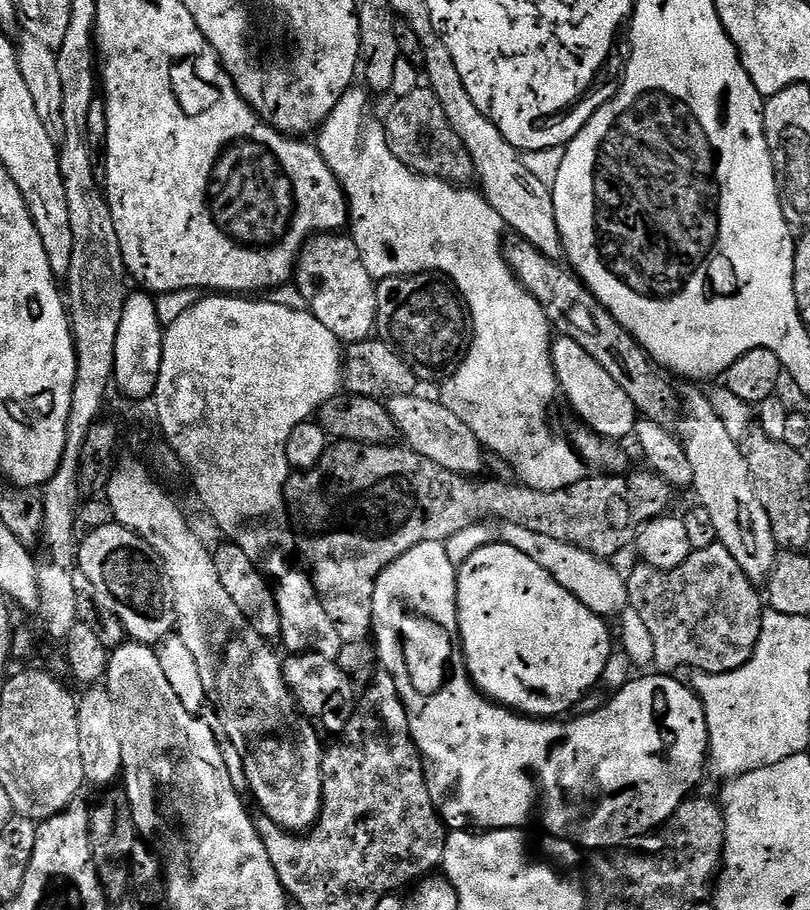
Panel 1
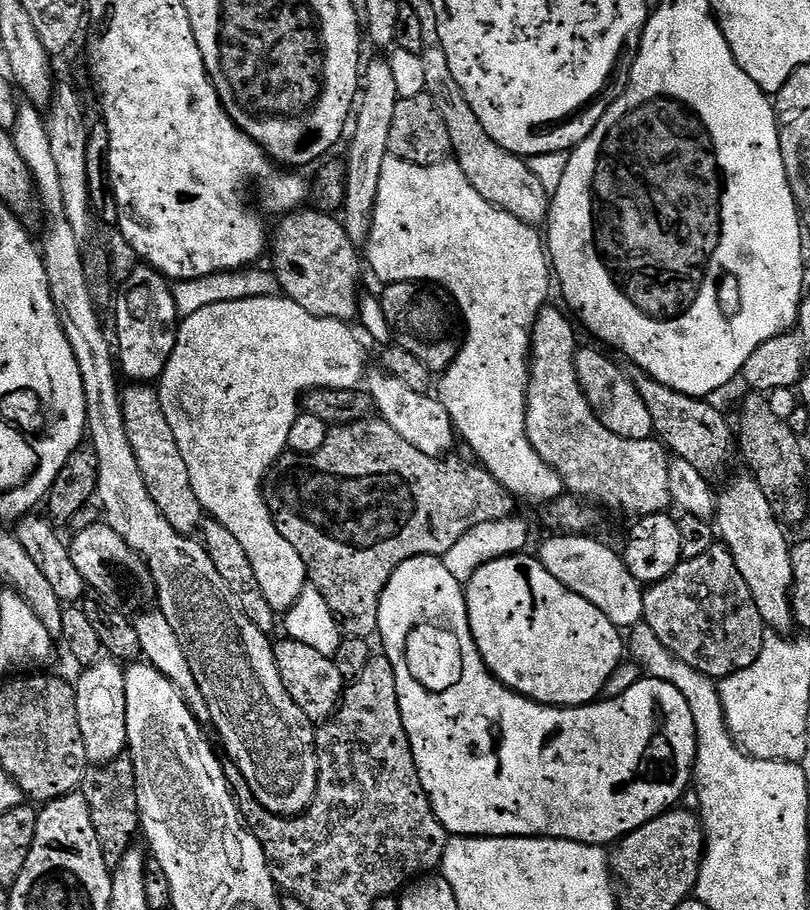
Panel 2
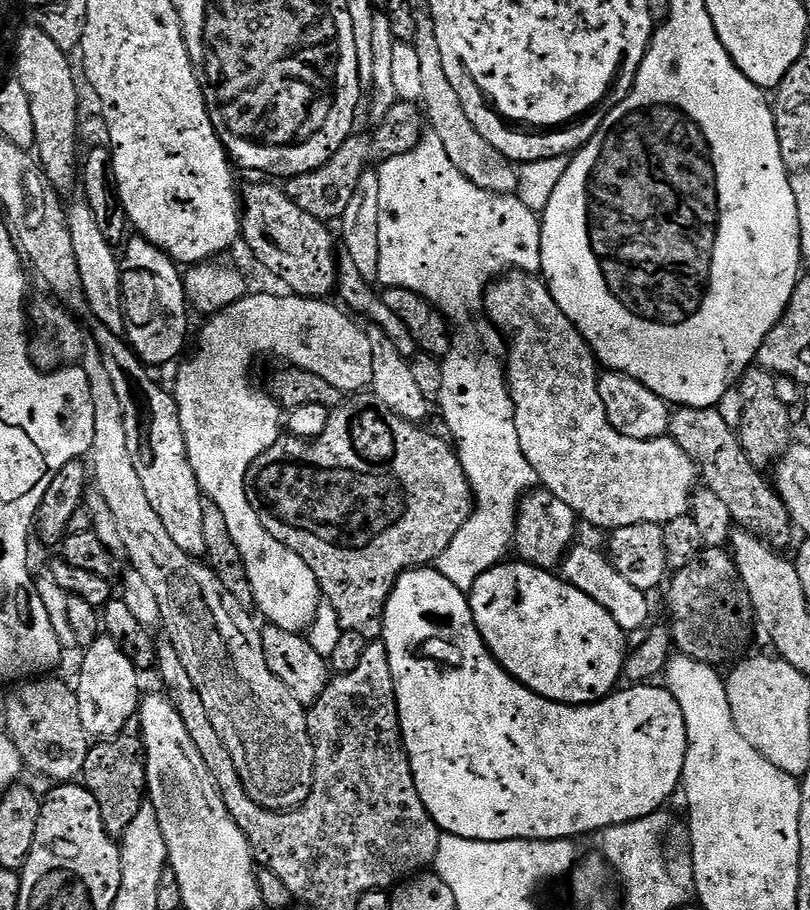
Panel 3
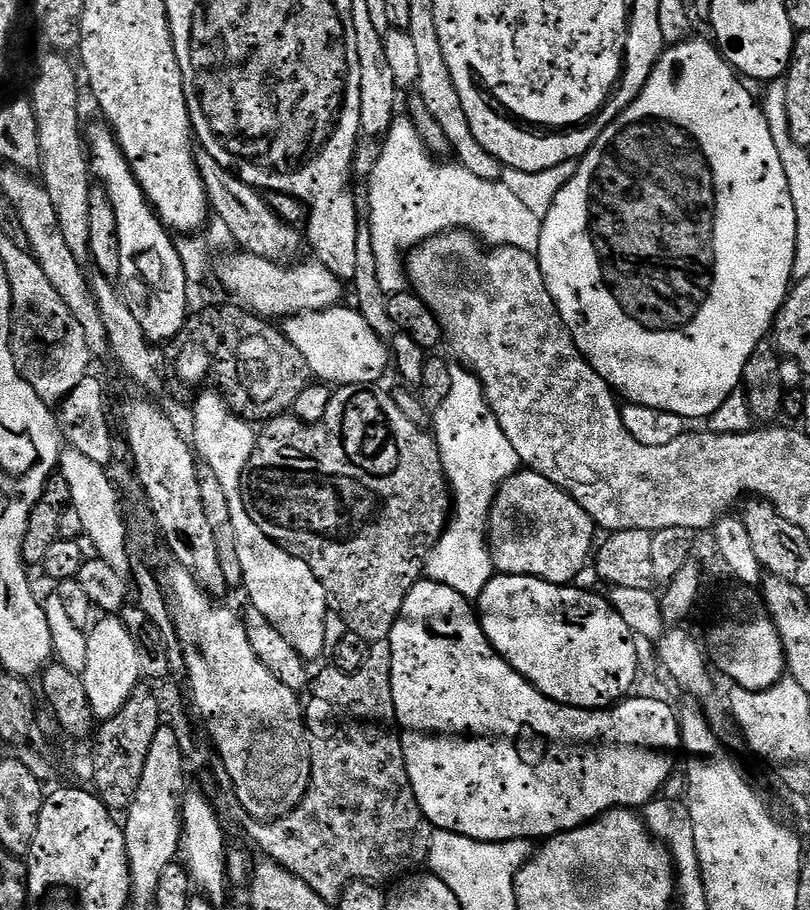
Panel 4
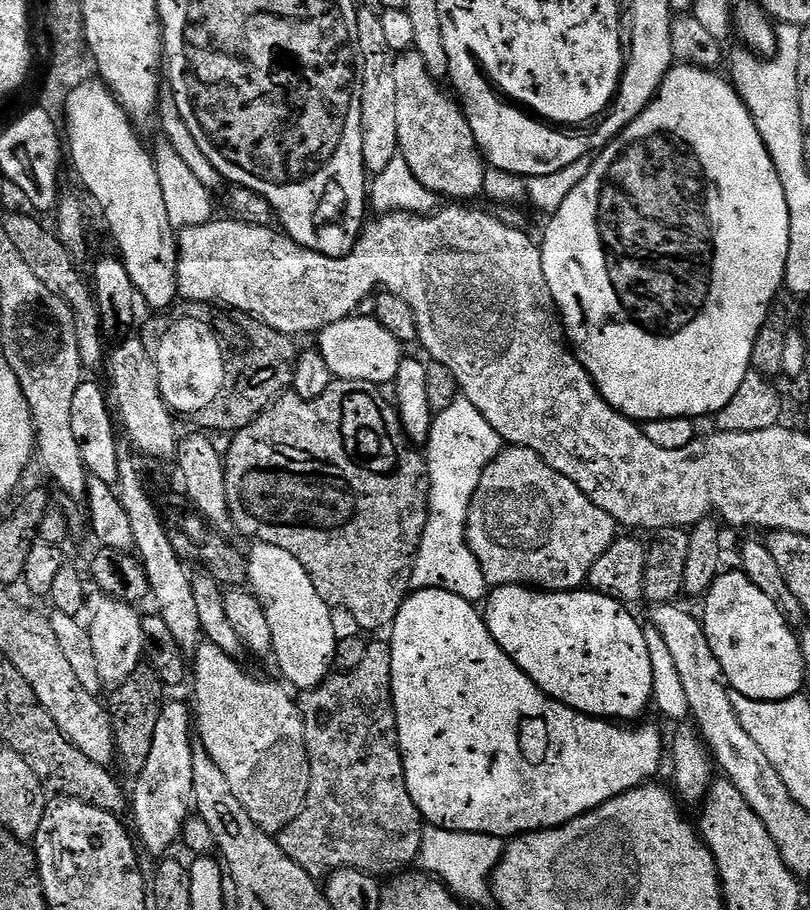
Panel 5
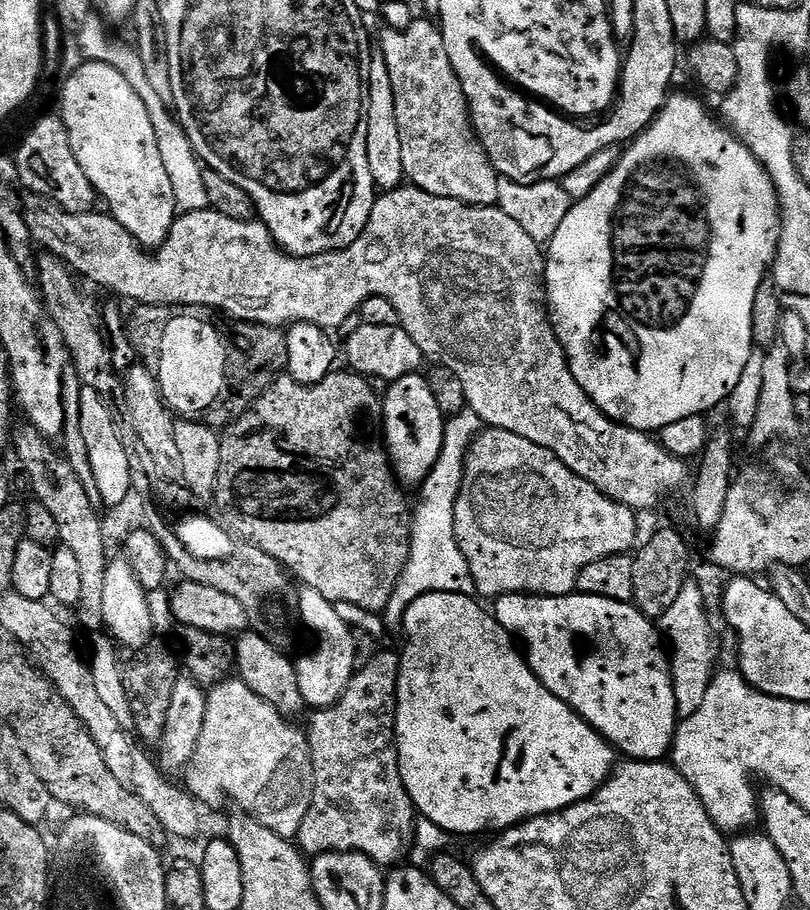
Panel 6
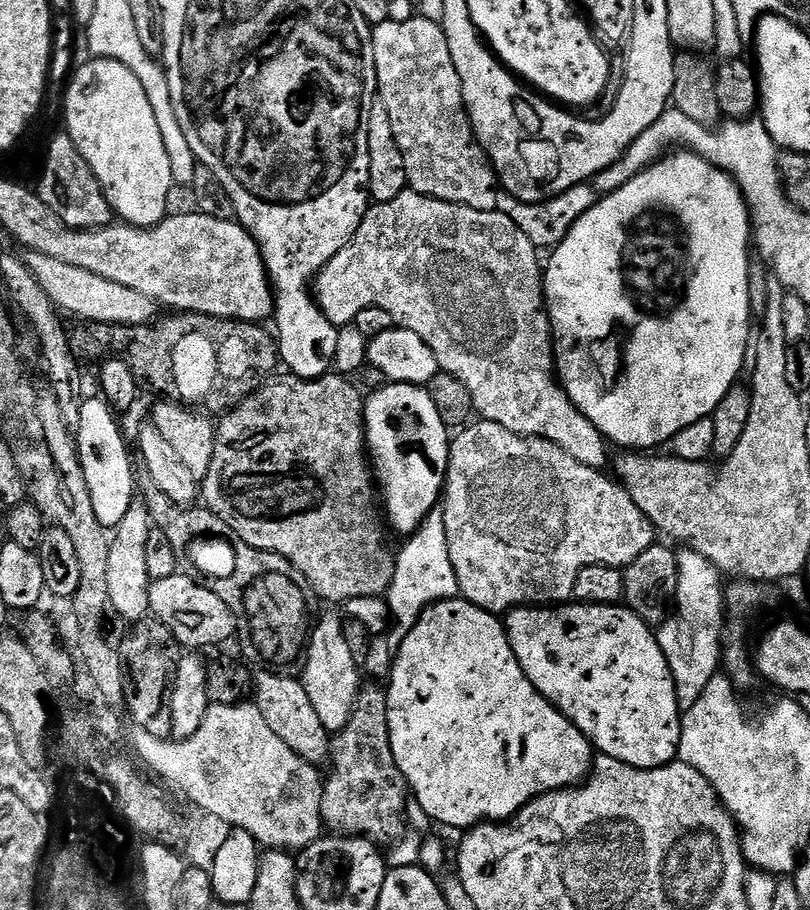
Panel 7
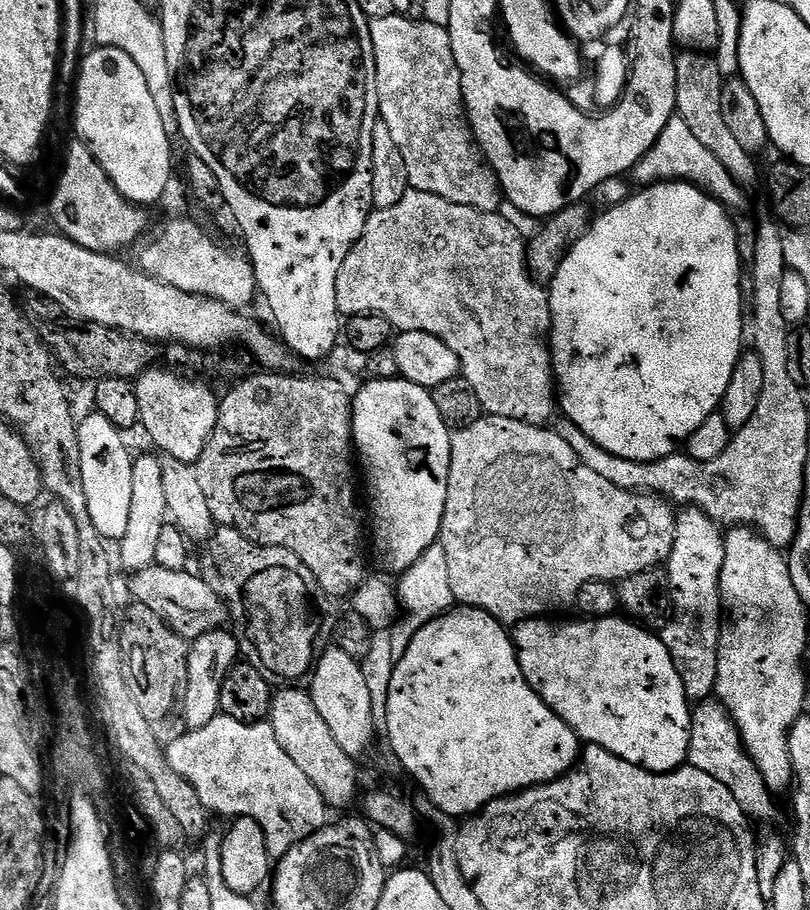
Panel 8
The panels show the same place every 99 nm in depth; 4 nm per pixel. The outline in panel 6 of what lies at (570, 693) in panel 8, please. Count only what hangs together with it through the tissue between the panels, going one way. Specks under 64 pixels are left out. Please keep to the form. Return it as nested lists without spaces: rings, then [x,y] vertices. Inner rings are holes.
[[[523,592],[510,594],[509,596],[497,596],[495,597],[494,604],[496,604],[496,608],[494,607],[496,621],[508,633],[509,637],[515,638],[517,641],[520,639],[524,643],[525,649],[523,648],[523,651],[526,653],[528,668],[536,675],[542,687],[550,694],[557,696],[567,708],[573,708],[599,736],[604,737],[612,745],[613,749],[621,757],[629,760],[660,762],[671,753],[672,739],[676,736],[678,717],[676,714],[676,699],[672,690],[672,678],[669,672],[670,664],[666,659],[665,649],[664,652],[660,649],[662,640],[658,635],[657,625],[649,620],[647,616],[643,616],[636,609],[635,604],[631,602],[623,604],[622,602],[614,602],[610,598],[581,596],[579,594],[569,594],[567,596],[529,596]]]

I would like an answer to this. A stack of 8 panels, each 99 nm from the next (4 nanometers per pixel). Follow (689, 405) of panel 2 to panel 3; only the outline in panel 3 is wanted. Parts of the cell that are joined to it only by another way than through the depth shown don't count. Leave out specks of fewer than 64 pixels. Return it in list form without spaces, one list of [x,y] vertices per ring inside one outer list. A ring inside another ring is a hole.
[[[677,407],[670,418],[668,435],[696,464],[703,487],[709,488],[730,509],[733,521],[743,531],[752,532],[777,550],[792,540],[794,525],[780,493],[771,483],[764,481],[765,473],[744,453],[737,429],[726,426],[725,419],[716,408]]]

